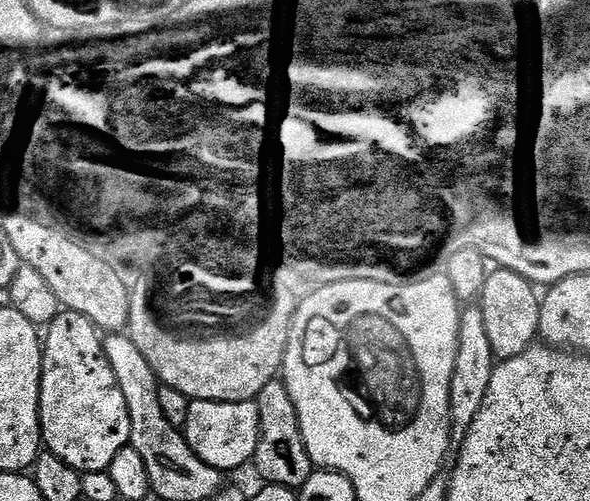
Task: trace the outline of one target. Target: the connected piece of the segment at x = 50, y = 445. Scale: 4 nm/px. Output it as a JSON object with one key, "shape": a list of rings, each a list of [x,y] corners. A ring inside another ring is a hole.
{"shape":[[[60,311],[45,328],[43,340],[43,377],[39,391],[39,431],[46,451],[61,462],[69,462],[78,472],[106,472],[113,458],[131,442],[129,406],[125,394],[109,366],[103,349],[104,337],[95,323],[83,313]]]}

